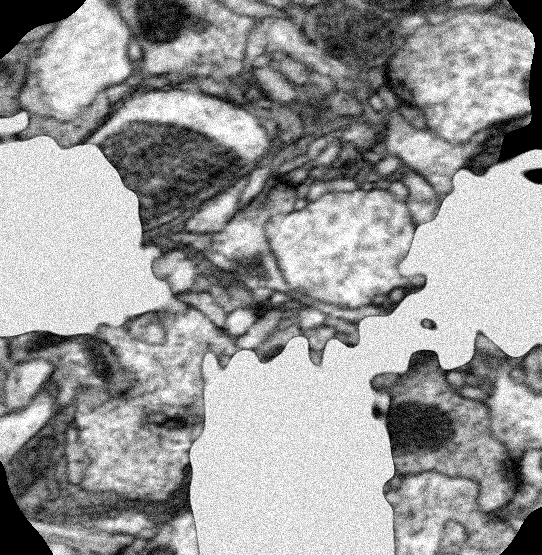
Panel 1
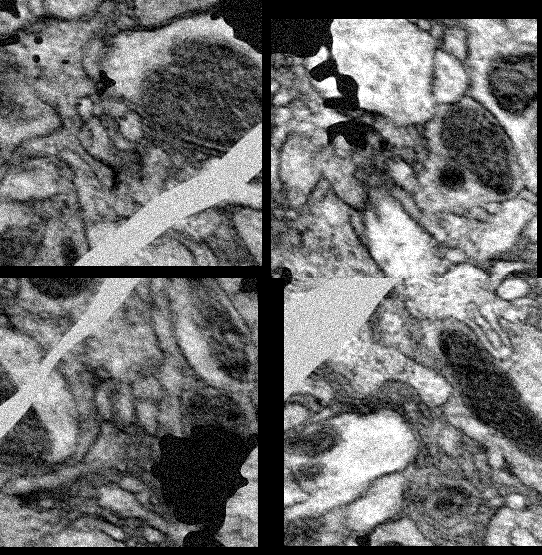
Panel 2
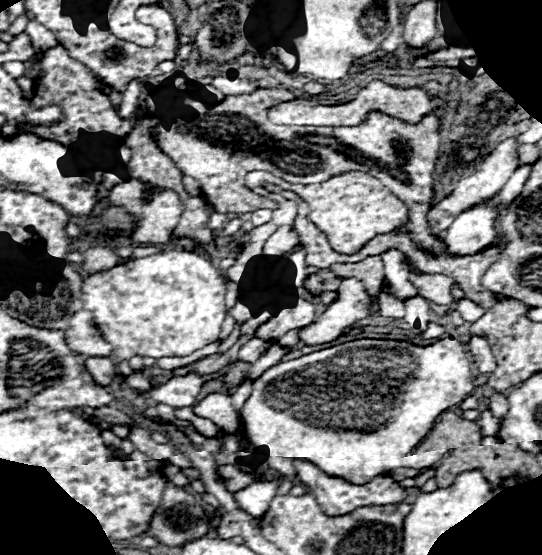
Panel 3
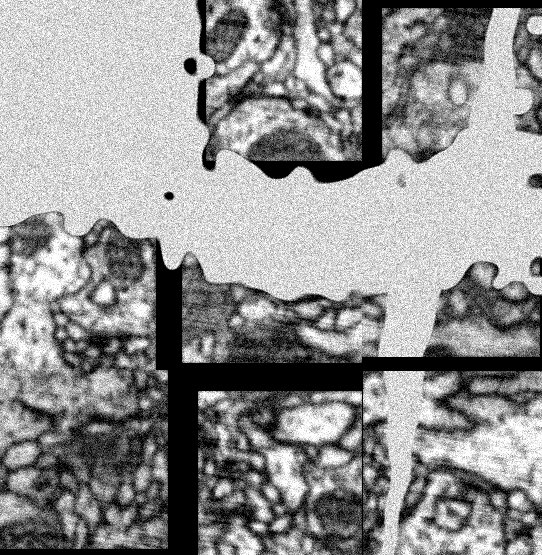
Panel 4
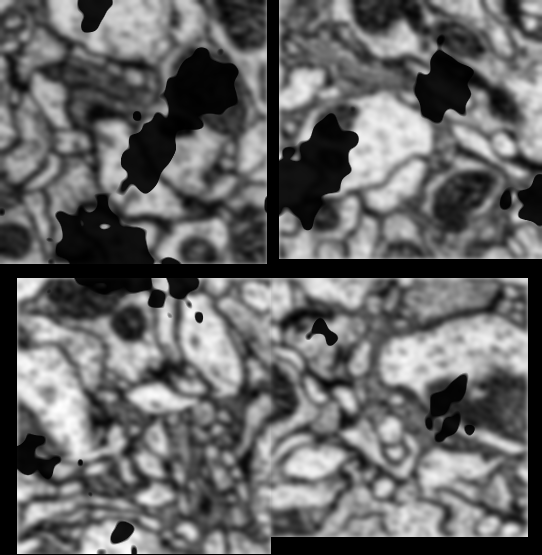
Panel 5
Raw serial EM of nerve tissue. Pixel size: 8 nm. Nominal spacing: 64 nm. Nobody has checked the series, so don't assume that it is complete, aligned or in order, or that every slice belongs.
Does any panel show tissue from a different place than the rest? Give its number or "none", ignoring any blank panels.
4

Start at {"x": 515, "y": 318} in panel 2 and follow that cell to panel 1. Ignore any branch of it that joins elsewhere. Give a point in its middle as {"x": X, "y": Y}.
{"x": 250, "y": 338}

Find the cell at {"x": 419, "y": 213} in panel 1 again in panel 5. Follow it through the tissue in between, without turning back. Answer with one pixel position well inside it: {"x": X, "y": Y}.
{"x": 191, "y": 18}

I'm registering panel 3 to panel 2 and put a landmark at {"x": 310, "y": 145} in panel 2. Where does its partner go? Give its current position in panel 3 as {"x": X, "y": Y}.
{"x": 158, "y": 198}

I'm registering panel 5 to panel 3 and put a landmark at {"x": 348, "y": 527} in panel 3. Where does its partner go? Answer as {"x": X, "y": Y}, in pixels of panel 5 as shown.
{"x": 84, "y": 320}

